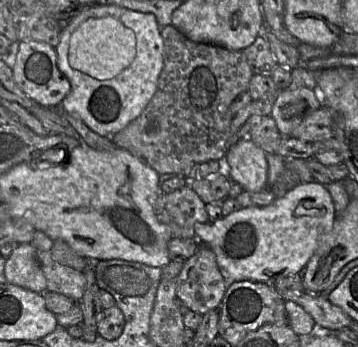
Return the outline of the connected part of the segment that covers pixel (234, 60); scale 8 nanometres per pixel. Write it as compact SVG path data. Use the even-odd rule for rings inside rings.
M172 24L162 27L159 25L159 31L164 42L164 55L163 69L158 78L157 90L142 113L135 120L130 122L124 129L113 135L111 137L111 141L116 147L129 151L159 174L175 174L186 178L192 167L199 163L210 160L223 162L226 154L226 142L230 129L230 123L233 117L230 111L230 104L239 94L248 91L249 83L254 73L249 67L246 57L242 51L233 51L210 43L193 42L179 32L174 26L172 26Z

